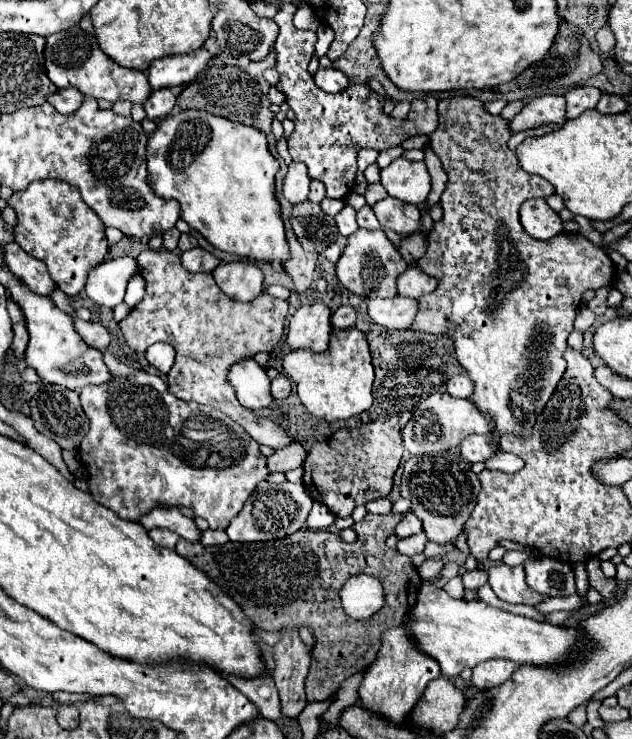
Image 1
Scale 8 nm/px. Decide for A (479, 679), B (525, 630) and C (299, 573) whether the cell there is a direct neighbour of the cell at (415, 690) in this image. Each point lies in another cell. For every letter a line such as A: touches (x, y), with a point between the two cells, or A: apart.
A: apart
B: touches (420, 650)
C: touches (380, 644)

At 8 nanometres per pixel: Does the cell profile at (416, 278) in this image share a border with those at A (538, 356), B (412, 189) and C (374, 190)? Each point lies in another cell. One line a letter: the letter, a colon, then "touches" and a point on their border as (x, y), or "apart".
A: touches (428, 275)
B: apart
C: apart

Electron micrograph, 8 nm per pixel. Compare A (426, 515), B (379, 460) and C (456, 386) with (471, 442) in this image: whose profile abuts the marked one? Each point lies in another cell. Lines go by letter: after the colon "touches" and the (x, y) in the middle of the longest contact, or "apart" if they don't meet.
A: touches (463, 457)
B: apart
C: apart

